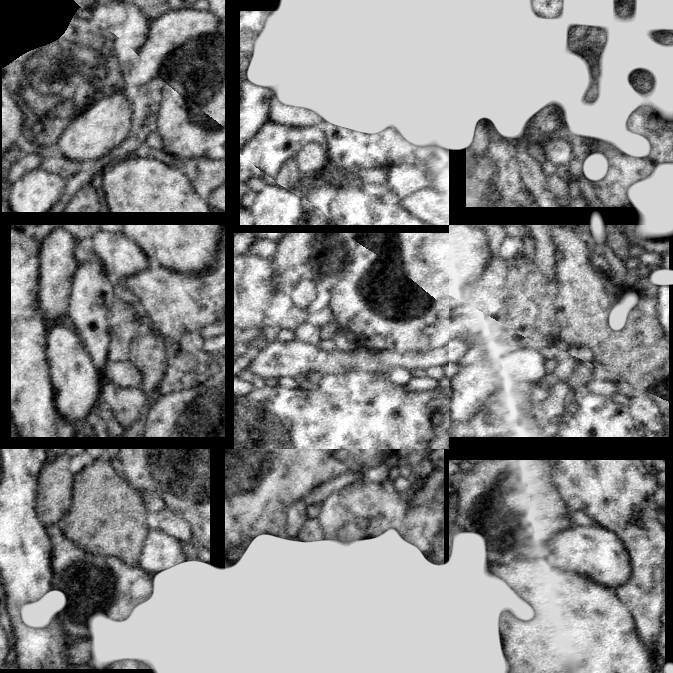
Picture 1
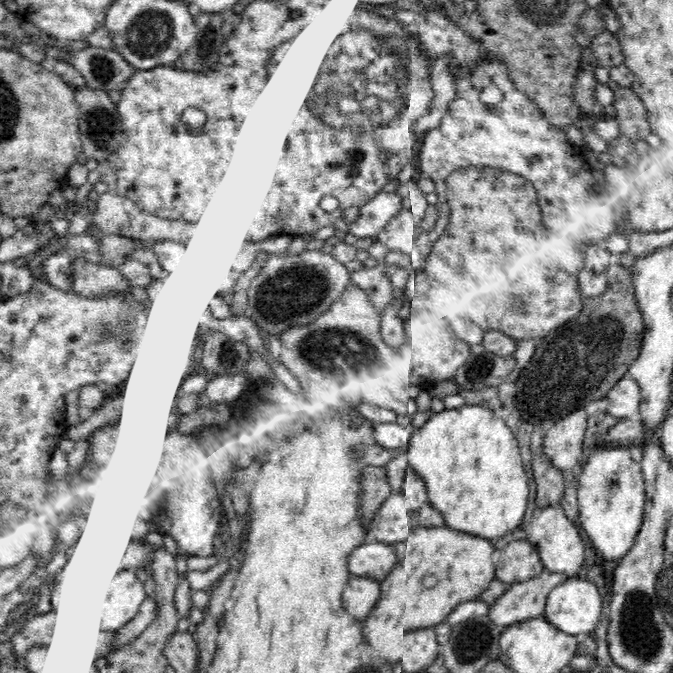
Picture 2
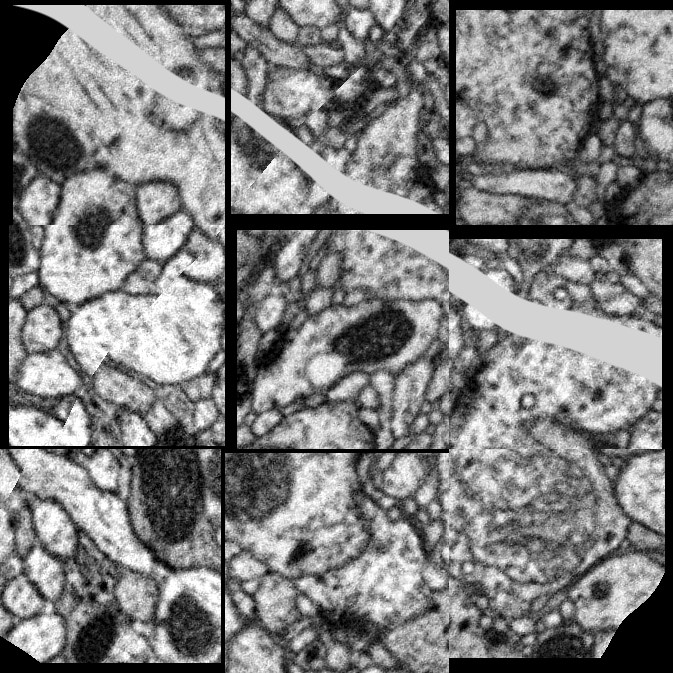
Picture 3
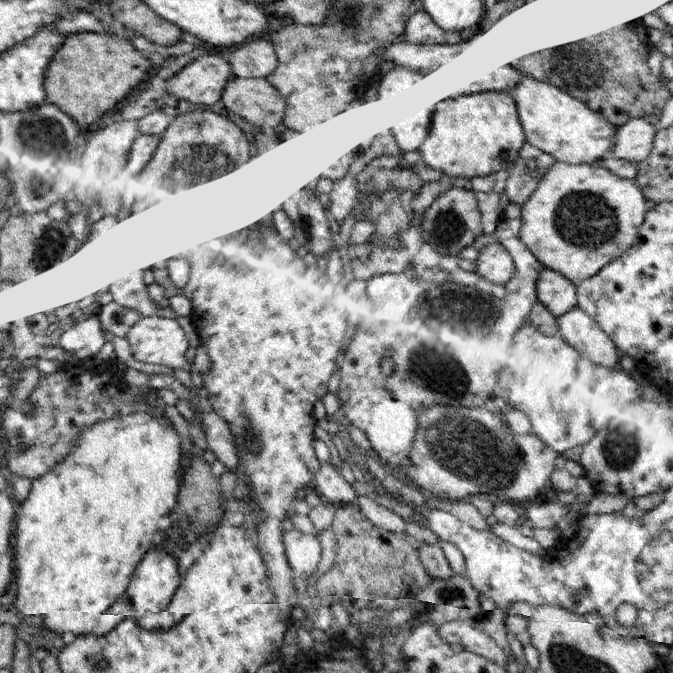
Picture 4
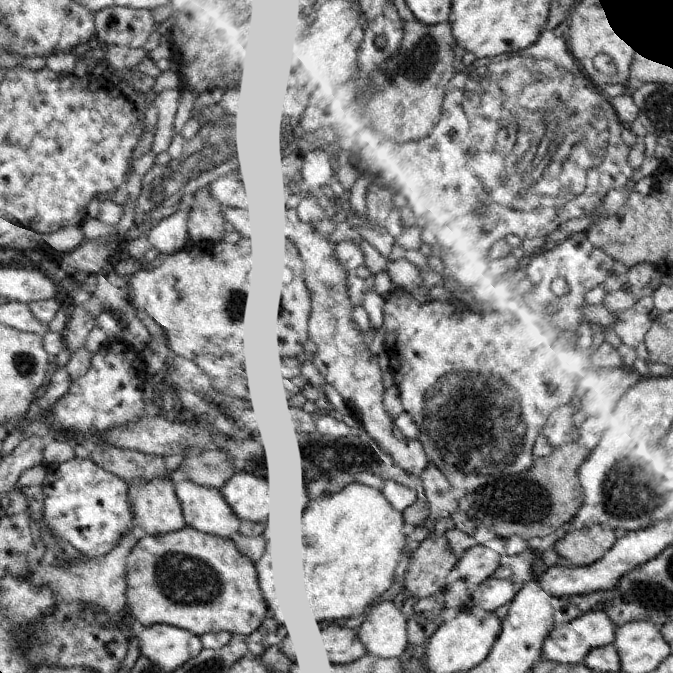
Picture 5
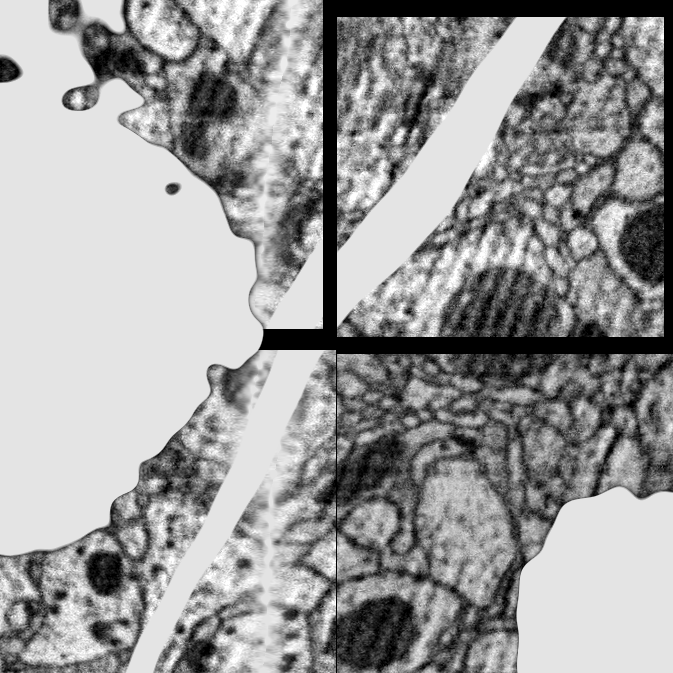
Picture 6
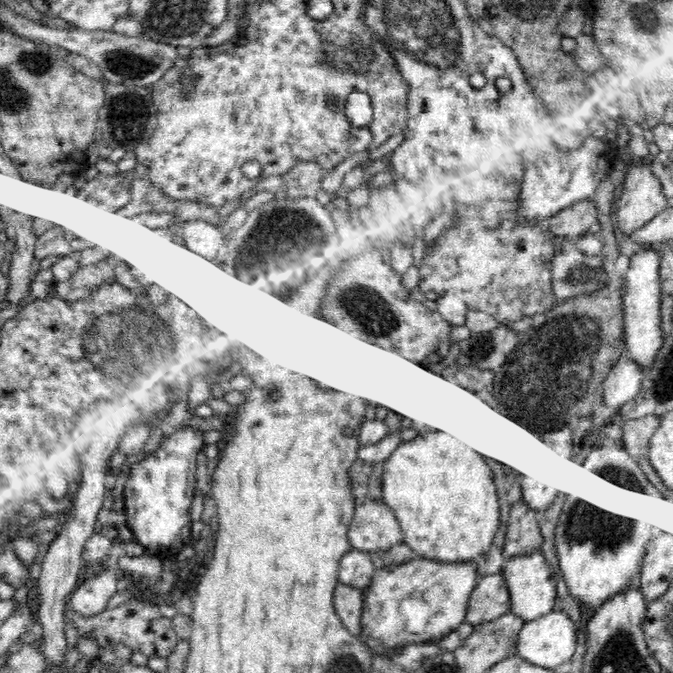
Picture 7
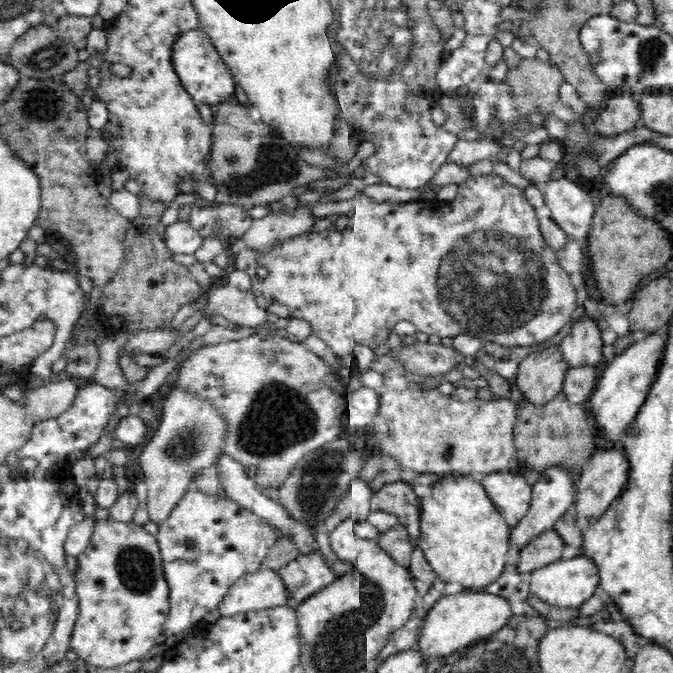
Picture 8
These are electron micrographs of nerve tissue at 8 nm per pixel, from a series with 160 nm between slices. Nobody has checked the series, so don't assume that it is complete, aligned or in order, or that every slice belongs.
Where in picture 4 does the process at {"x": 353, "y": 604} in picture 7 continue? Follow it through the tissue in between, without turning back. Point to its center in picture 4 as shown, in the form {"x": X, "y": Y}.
{"x": 576, "y": 326}

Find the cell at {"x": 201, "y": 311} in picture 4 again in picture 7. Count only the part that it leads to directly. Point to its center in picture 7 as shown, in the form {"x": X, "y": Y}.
{"x": 495, "y": 263}

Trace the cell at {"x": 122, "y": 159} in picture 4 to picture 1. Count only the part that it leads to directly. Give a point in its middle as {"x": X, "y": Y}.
{"x": 162, "y": 556}

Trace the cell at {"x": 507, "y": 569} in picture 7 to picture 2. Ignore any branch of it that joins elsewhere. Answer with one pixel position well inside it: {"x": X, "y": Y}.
{"x": 557, "y": 540}

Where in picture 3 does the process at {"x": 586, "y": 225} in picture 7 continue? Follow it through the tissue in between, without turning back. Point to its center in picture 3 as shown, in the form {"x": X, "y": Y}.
{"x": 274, "y": 602}

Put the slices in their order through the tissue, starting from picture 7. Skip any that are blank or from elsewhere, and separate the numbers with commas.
7, 2, 3, 5, 6, 1, 8, 4

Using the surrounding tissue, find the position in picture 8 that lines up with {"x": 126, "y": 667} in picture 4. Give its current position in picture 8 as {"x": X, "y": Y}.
{"x": 165, "y": 6}

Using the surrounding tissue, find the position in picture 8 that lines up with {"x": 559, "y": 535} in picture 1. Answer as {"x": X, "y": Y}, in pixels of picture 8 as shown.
{"x": 215, "y": 90}

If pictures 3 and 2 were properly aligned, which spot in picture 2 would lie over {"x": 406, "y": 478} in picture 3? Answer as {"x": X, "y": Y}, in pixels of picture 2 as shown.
{"x": 406, "y": 222}

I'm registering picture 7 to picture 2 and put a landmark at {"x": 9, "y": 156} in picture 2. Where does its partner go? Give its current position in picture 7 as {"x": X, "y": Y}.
{"x": 33, "y": 143}

